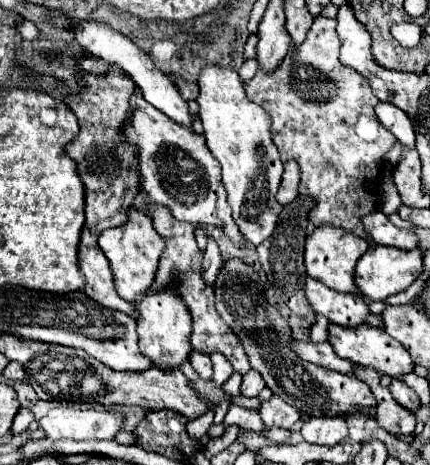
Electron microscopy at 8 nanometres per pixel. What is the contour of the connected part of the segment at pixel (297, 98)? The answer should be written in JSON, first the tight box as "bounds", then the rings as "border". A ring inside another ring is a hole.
{"bounds":[244,17,396,241],"border":[[[318,17],[314,19],[306,41],[294,47],[272,75],[258,71],[252,81],[244,83],[244,89],[248,99],[270,115],[272,141],[278,147],[282,159],[294,159],[300,165],[300,193],[316,199],[316,207],[310,211],[310,221],[316,227],[334,225],[346,231],[356,229],[360,237],[370,241],[360,217],[378,209],[378,187],[384,161],[382,157],[392,149],[396,137],[392,137],[392,133],[388,133],[388,129],[380,125],[374,113],[378,99],[374,97],[368,81],[354,69],[340,65],[338,49],[340,39],[336,33],[336,19]]]}

